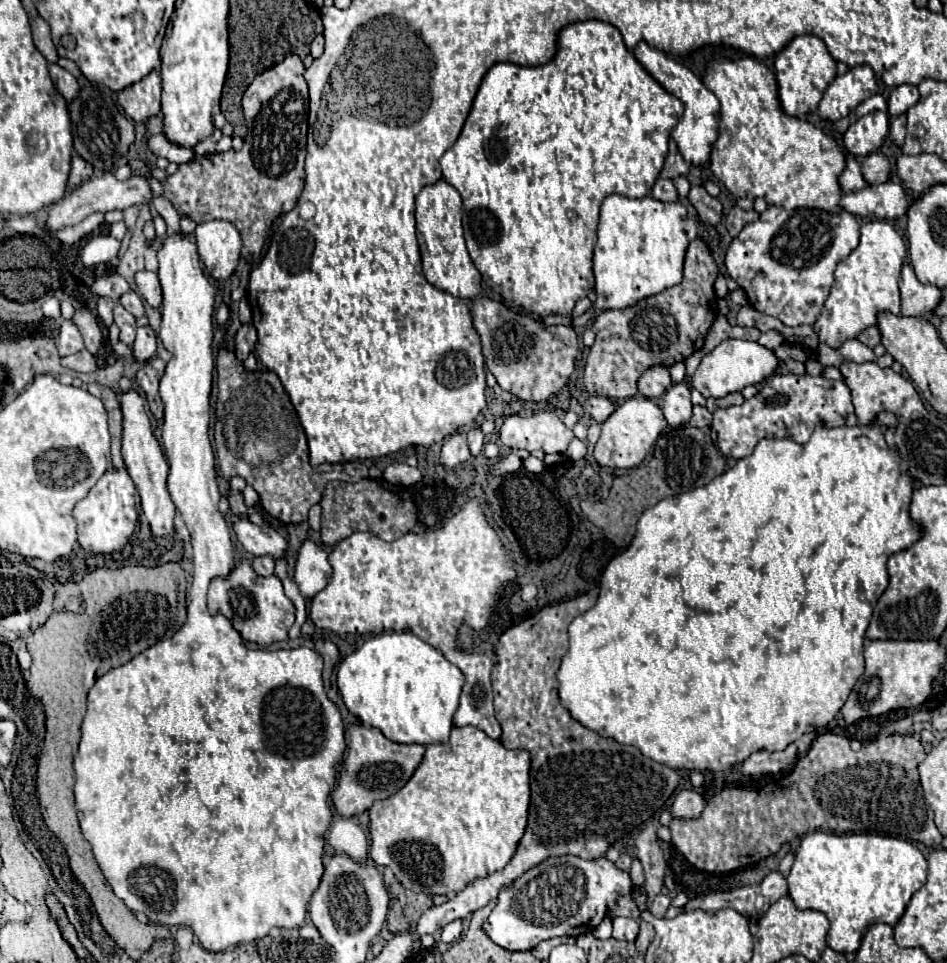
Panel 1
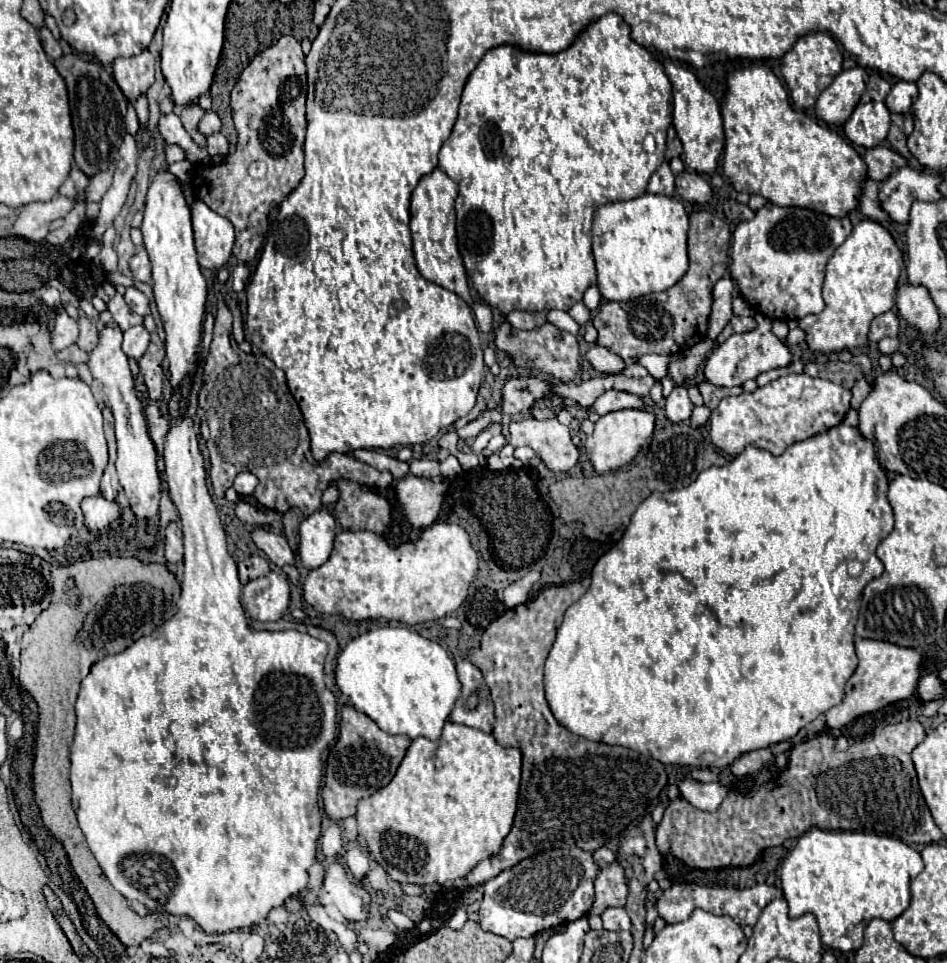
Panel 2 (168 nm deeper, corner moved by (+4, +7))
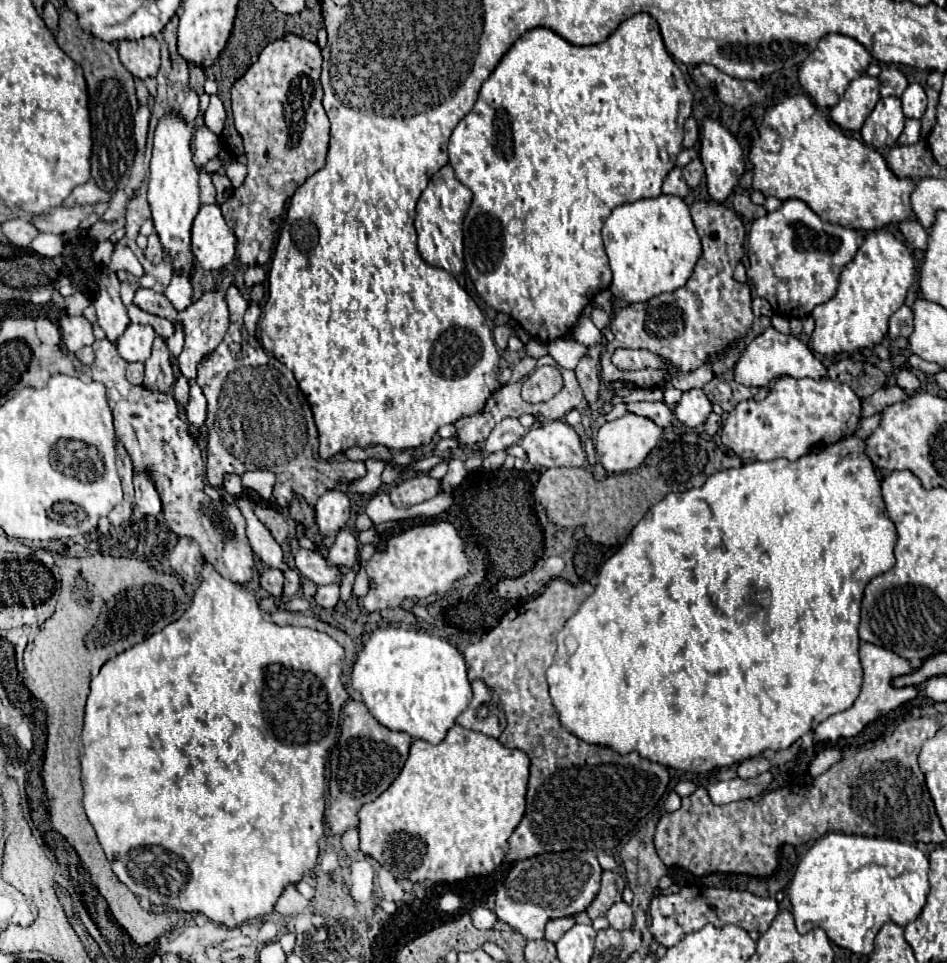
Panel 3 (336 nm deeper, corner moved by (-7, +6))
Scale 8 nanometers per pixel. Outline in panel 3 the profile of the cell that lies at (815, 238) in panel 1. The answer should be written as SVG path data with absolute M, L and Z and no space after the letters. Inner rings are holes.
M788 199L780 209L752 223L748 231L748 277L758 297L766 299L774 313L802 319L816 305L832 299L844 265L854 259L862 241L860 231L826 223L804 201Z

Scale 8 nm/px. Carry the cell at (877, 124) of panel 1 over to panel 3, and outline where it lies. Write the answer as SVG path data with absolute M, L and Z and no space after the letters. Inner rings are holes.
M882 97L874 111L868 115L864 127L862 127L862 139L870 147L882 151L886 147L896 145L896 139L900 131L904 129L904 113L900 107L898 97Z

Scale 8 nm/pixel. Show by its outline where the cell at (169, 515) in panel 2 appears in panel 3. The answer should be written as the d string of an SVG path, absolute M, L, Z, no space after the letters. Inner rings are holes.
M94 341L94 363L90 377L108 389L108 403L114 415L116 439L126 447L134 473L148 471L162 501L166 525L178 537L192 537L198 541L204 561L210 563L222 577L244 587L252 579L254 551L246 537L246 521L236 505L214 503L204 493L204 461L196 439L188 433L188 425L178 417L178 405L172 393L154 393L132 385L126 379L126 361L116 355L116 347L108 341Z

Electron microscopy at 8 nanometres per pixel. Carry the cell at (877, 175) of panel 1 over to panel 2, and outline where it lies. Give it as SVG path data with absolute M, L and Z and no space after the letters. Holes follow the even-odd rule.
M875 146L869 148L863 156L865 164L867 164L867 176L873 178L875 182L883 182L891 172L895 172L897 168L905 166L905 158L893 150L889 150L887 146Z

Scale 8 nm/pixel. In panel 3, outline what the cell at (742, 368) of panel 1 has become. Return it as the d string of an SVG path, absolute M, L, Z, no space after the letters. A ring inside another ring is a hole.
M770 327L746 347L740 361L734 367L734 375L736 375L736 381L746 387L766 387L772 379L782 377L782 375L788 375L794 379L802 379L802 377L824 379L826 367L822 365L820 359L814 357L814 353L808 349L804 341L800 341L794 335L778 333L774 327Z

